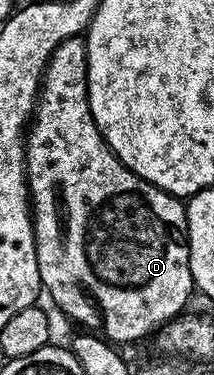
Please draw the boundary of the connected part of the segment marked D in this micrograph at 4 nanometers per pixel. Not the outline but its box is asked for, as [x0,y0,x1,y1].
[25,35,195,343]

